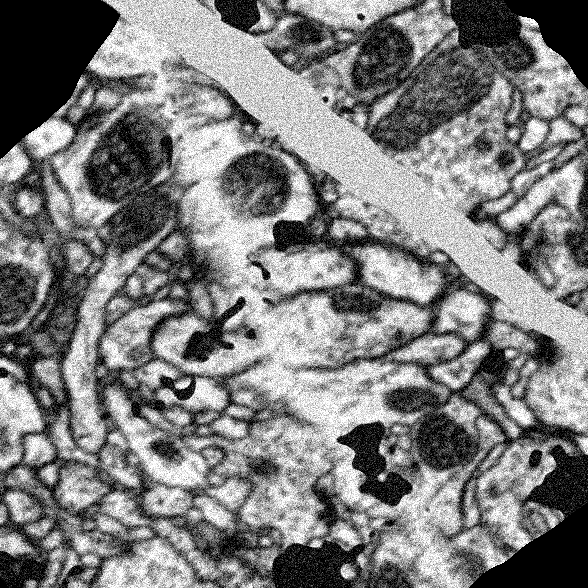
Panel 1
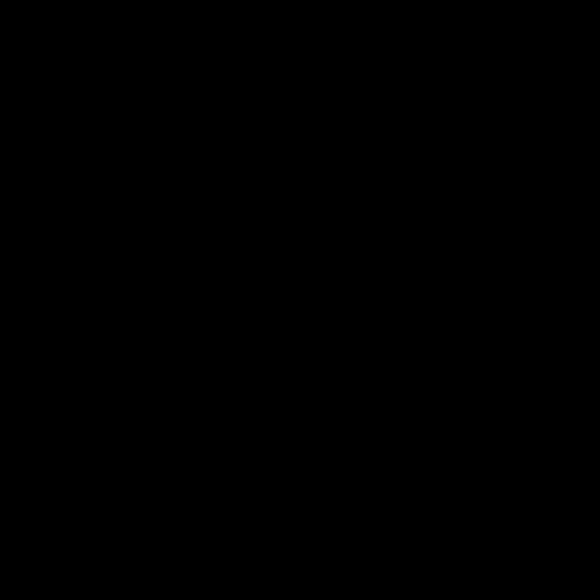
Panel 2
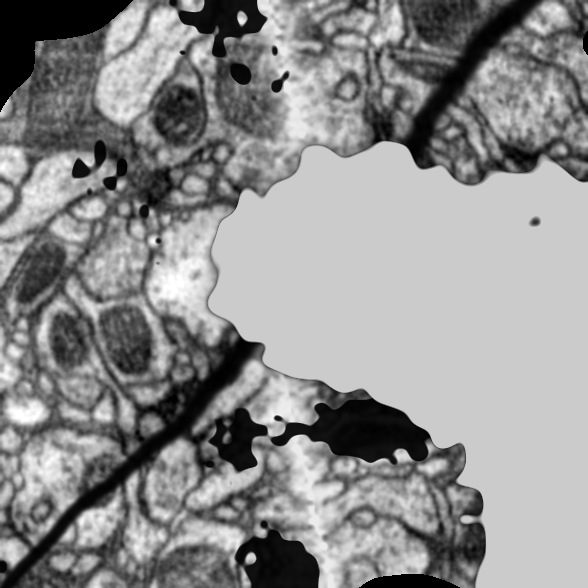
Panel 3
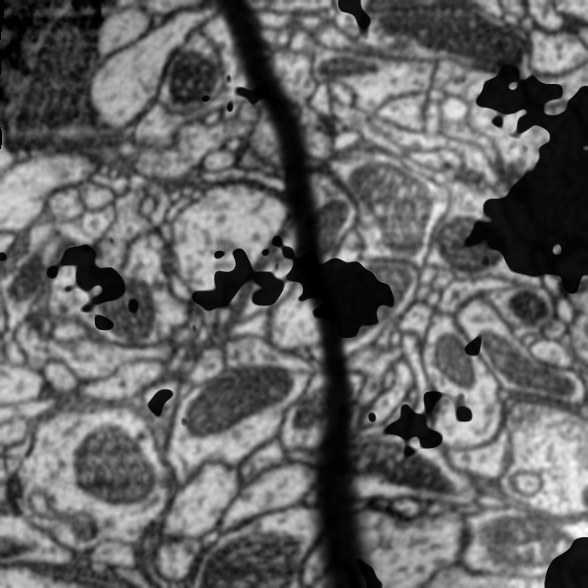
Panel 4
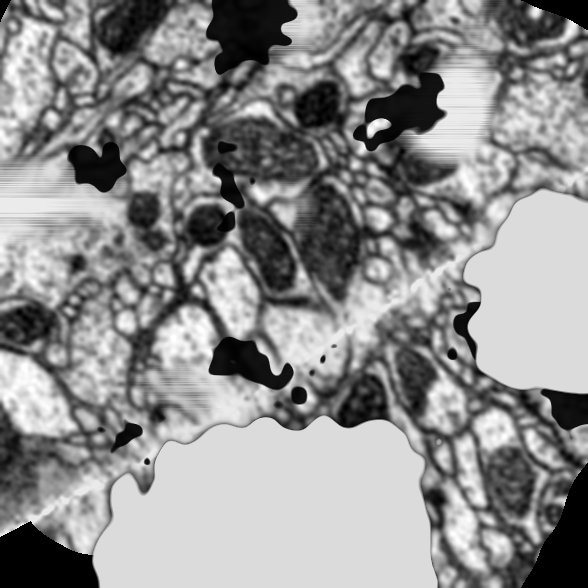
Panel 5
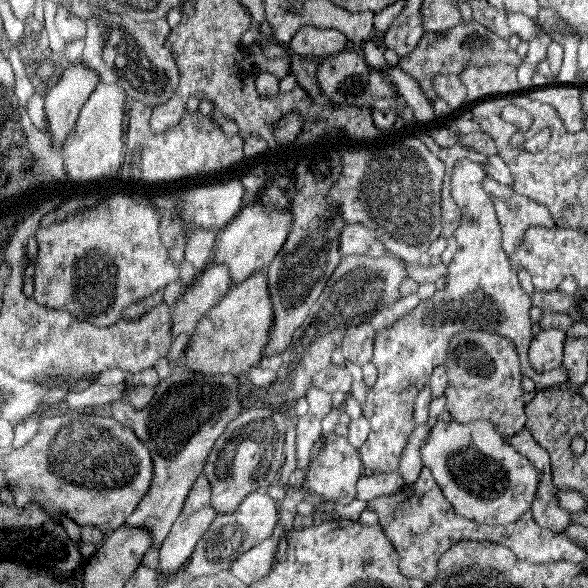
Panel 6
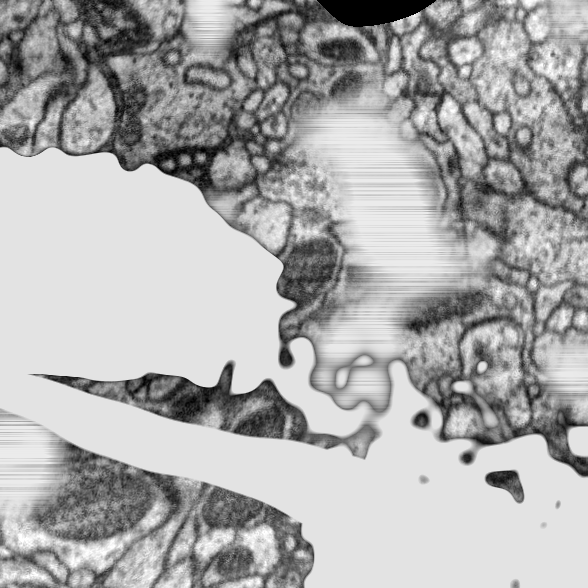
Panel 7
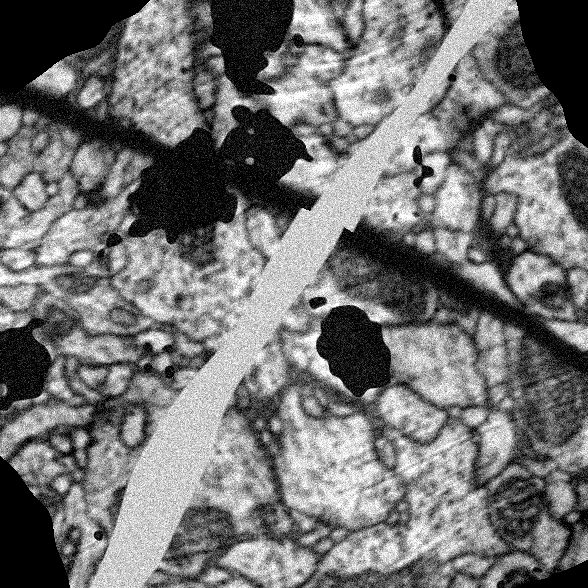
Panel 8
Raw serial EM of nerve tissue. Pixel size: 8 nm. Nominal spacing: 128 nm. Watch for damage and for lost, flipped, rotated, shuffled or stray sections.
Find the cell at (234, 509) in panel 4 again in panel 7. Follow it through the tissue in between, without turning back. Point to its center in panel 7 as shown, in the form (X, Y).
(173, 587)

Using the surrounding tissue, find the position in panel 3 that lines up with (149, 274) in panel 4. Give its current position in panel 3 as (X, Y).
(141, 296)

